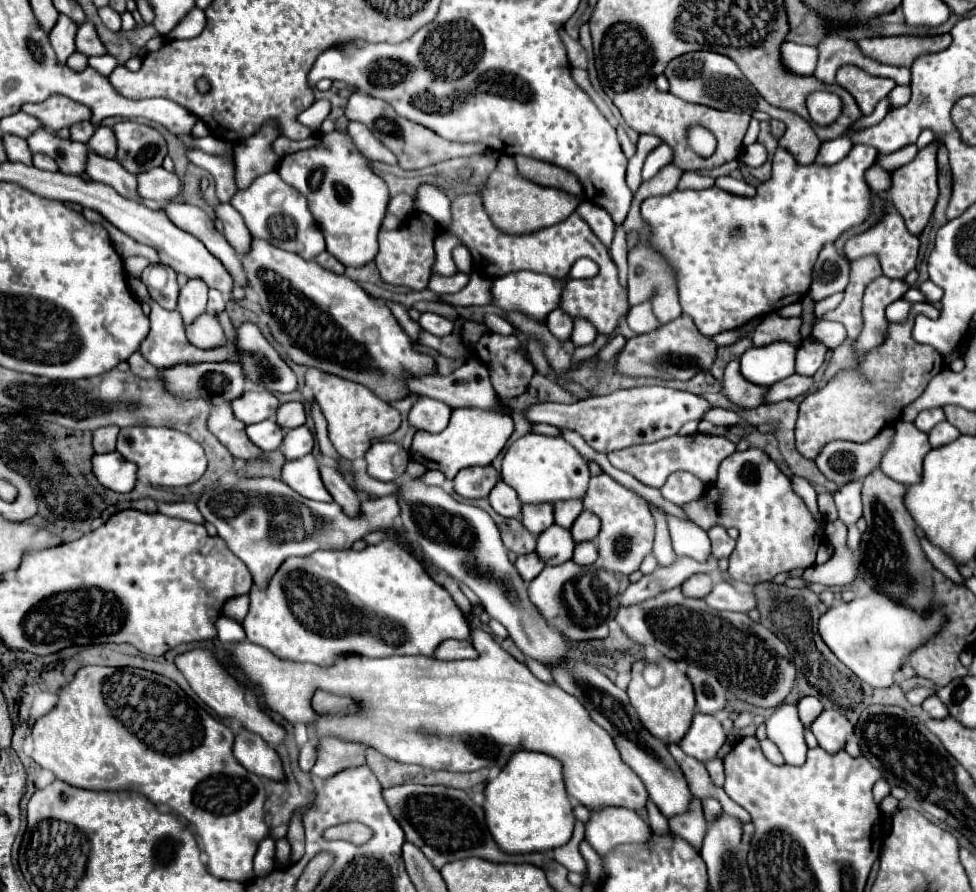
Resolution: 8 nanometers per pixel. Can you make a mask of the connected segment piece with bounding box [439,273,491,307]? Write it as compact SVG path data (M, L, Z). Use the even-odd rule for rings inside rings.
M473 273L465 289L461 289L459 293L453 293L453 295L439 295L439 301L449 303L449 305L453 305L453 307L489 305L489 301L491 301L489 285L491 285L491 279L489 279L489 277L485 279L483 275Z

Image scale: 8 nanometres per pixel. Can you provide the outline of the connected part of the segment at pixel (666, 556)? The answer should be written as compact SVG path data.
M651 505L651 513L657 521L657 531L655 531L655 545L653 545L653 553L659 561L659 565L667 567L669 563L673 563L677 559L677 555L673 553L671 549L671 539L669 539L669 531L667 531L667 523L665 523L665 515L655 507Z

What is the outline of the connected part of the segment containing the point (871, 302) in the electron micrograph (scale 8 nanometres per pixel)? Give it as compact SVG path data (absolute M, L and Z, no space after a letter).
M881 275L881 279L875 279L873 283L869 283L869 287L865 289L865 301L863 301L863 319L865 319L865 327L855 343L855 357L859 359L863 353L867 353L869 349L877 347L879 343L883 343L885 337L885 329L887 329L887 317L885 317L885 307L897 299L901 299L901 295L909 289L909 285L901 279L889 279L885 275Z

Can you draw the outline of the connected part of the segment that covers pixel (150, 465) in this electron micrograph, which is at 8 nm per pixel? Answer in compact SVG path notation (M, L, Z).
M149 425L123 427L119 431L117 451L131 463L137 463L137 481L155 487L187 487L199 481L207 469L203 447L189 435L167 427L149 427Z

